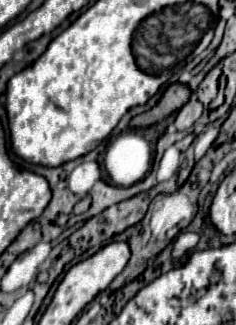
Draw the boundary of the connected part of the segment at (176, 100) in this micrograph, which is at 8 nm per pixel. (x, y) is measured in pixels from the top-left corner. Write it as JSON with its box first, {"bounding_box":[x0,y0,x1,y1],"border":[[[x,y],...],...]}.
{"bounding_box":[130,83,192,129],"border":[[[172,83],[166,87],[166,91],[162,93],[160,101],[146,113],[142,115],[136,115],[132,121],[130,121],[130,129],[140,129],[140,127],[150,127],[158,121],[162,121],[164,117],[172,115],[174,111],[178,111],[180,107],[184,107],[190,99],[192,91],[188,89],[188,85],[182,85],[182,83]]]}

